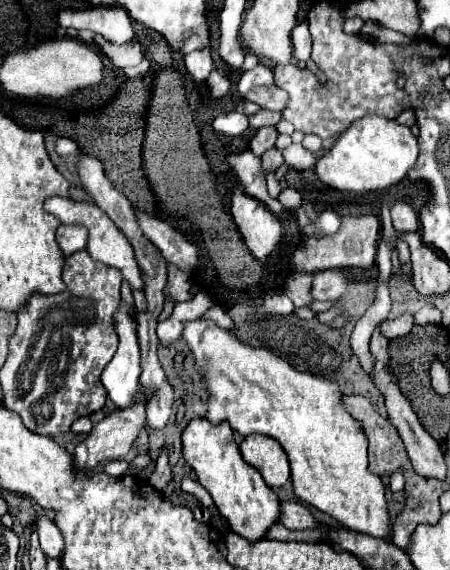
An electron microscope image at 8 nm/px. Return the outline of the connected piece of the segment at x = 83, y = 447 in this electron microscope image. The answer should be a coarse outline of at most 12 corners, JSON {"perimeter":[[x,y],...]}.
{"perimeter":[[141,387],[129,409],[105,415],[75,449],[75,469],[123,459],[155,395]]}

